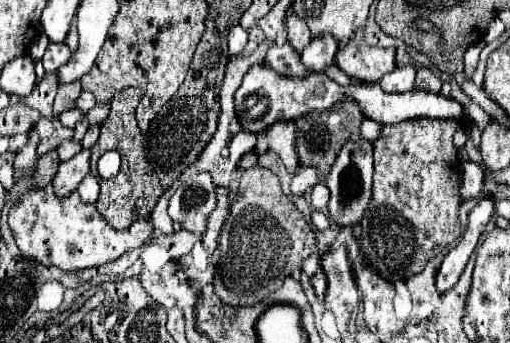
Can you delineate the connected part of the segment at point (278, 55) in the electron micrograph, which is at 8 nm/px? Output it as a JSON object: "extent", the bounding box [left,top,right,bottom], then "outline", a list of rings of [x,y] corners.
{"extent":[267,44,305,76],"outline":[[[289,44],[271,46],[267,52],[267,64],[281,76],[303,76],[305,68],[301,68],[301,58]]]}

